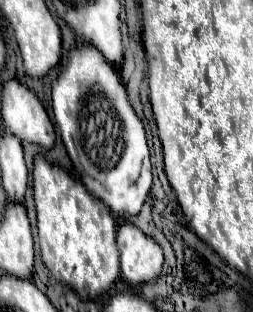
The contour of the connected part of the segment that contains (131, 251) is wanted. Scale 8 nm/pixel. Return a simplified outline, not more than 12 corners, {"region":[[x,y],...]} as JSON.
{"region":[[134,224],[118,228],[126,282],[158,278],[162,248]]}

